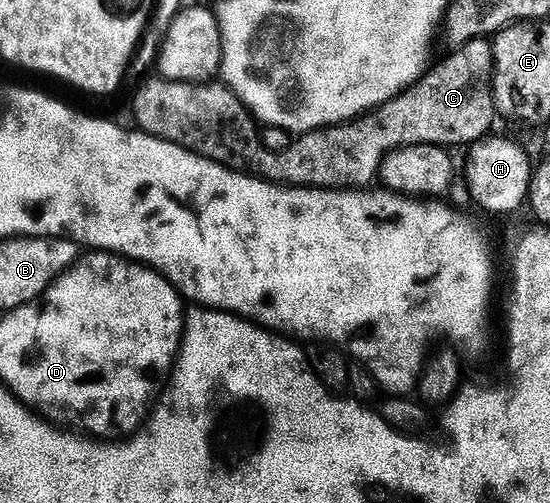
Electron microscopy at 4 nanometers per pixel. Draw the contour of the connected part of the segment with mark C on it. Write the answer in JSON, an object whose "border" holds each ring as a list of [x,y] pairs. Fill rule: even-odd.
{"border":[[[486,37],[472,38],[467,43],[459,46],[457,49],[451,50],[452,53],[443,63],[435,62],[423,74],[414,86],[409,87],[401,95],[397,95],[392,101],[385,103],[383,107],[377,108],[349,123],[339,123],[337,127],[321,127],[318,131],[307,131],[299,134],[297,138],[291,142],[290,148],[287,151],[269,151],[262,140],[262,131],[259,124],[256,122],[253,115],[247,111],[246,106],[234,96],[234,92],[226,86],[222,81],[211,81],[209,83],[177,83],[171,79],[163,79],[161,77],[153,77],[138,92],[134,95],[134,119],[137,130],[146,132],[147,135],[162,139],[166,143],[175,143],[184,149],[188,149],[192,153],[196,153],[200,157],[204,157],[208,161],[218,163],[221,167],[226,167],[229,171],[241,171],[247,175],[252,175],[256,179],[265,179],[268,183],[277,183],[283,187],[308,187],[308,188],[339,188],[339,189],[366,189],[371,186],[370,182],[375,182],[378,179],[378,171],[382,168],[384,157],[398,147],[411,147],[412,145],[436,145],[437,147],[445,147],[447,149],[455,149],[454,147],[465,148],[467,145],[477,143],[479,139],[485,139],[491,134],[490,126],[496,120],[496,108],[494,106],[494,49],[491,40]]]}

